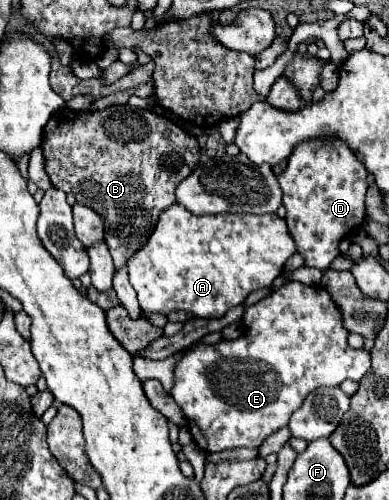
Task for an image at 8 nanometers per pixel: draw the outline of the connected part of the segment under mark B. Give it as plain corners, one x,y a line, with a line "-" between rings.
129,104
101,112
59,110
45,126
41,150
53,186
71,192
79,204
101,214
105,244
117,268
125,266
129,254
145,244
159,214
175,204
175,188
199,162
195,136
165,116

